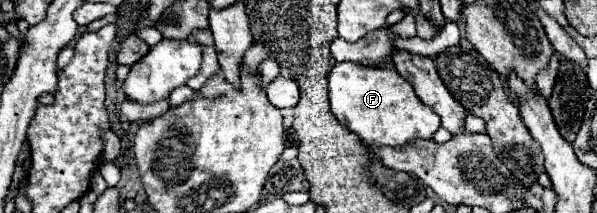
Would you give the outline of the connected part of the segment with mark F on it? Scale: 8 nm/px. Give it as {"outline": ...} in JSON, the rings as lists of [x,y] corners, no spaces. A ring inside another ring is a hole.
{"outline":[[[338,62],[328,74],[328,90],[332,114],[366,146],[400,148],[418,138],[432,138],[440,128],[440,116],[420,102],[412,86],[394,68]]]}

